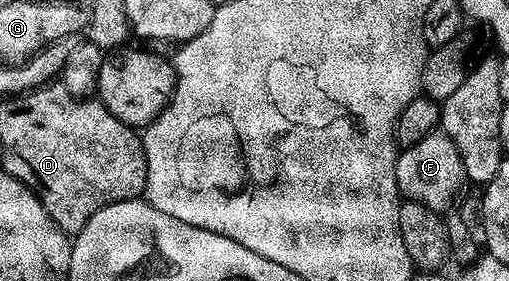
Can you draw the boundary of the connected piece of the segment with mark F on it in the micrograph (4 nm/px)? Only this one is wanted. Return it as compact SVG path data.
M442 130L430 132L421 138L421 142L417 142L417 146L402 149L395 157L395 173L399 191L407 200L416 200L440 214L447 212L456 203L465 188L461 154L457 154L457 146L453 146L451 139Z

